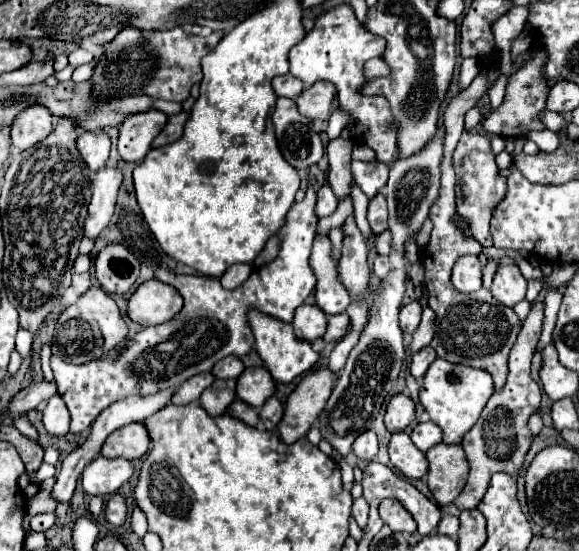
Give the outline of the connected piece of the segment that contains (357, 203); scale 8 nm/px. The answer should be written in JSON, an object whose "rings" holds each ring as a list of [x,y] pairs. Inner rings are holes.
{"rings":[[[352,184],[352,202],[354,202],[354,218],[358,228],[362,230],[362,234],[368,238],[372,234],[368,222],[366,222],[366,206],[368,206],[368,198],[362,194],[362,190],[358,190],[358,186]]]}

